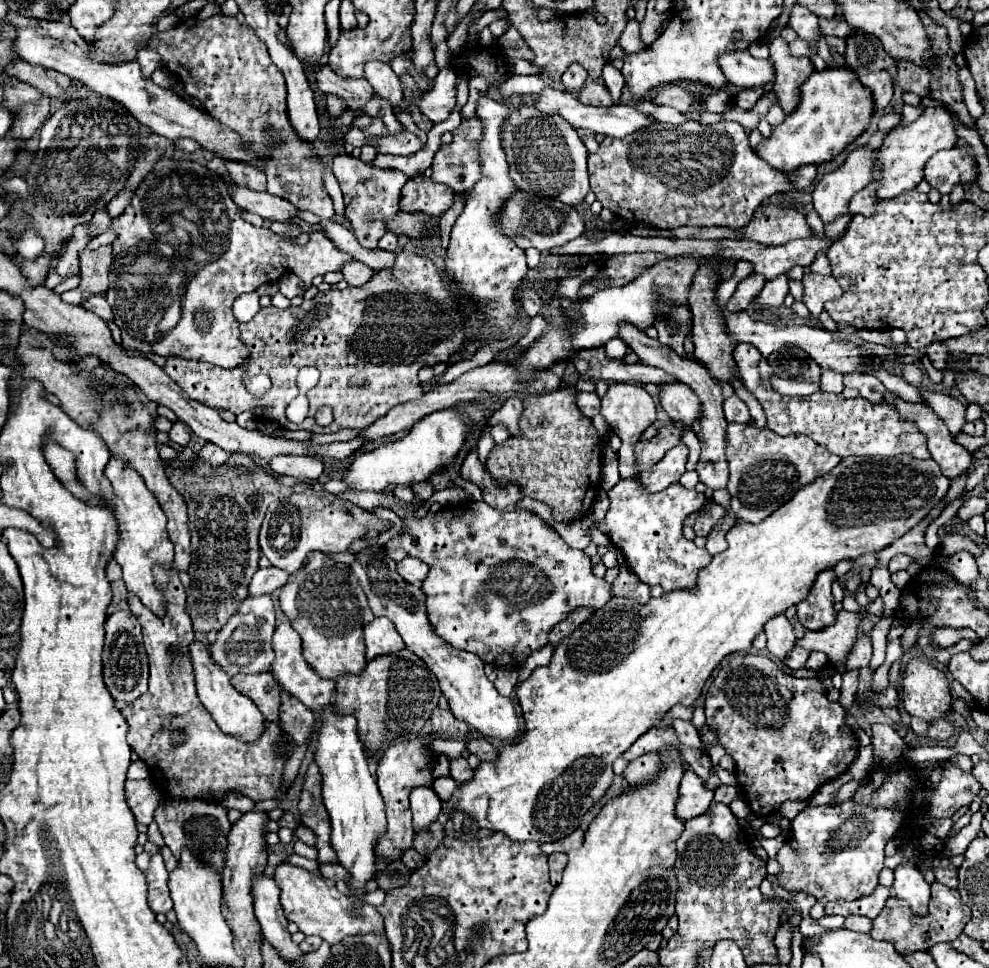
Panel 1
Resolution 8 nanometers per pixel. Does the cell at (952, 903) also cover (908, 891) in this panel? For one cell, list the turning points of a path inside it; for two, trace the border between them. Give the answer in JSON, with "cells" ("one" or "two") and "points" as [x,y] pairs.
{"cells":"two","points":[[891,897],[907,902],[912,914],[927,916],[931,900],[931,885]]}

